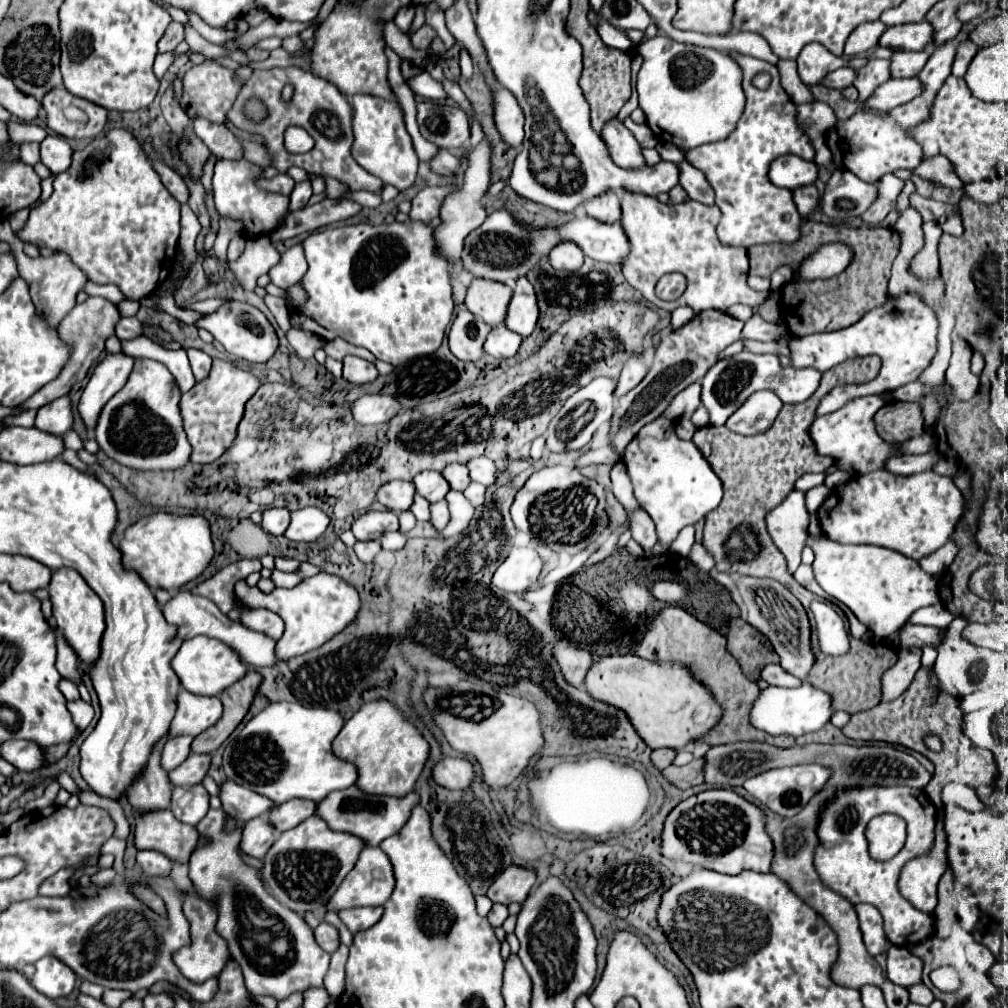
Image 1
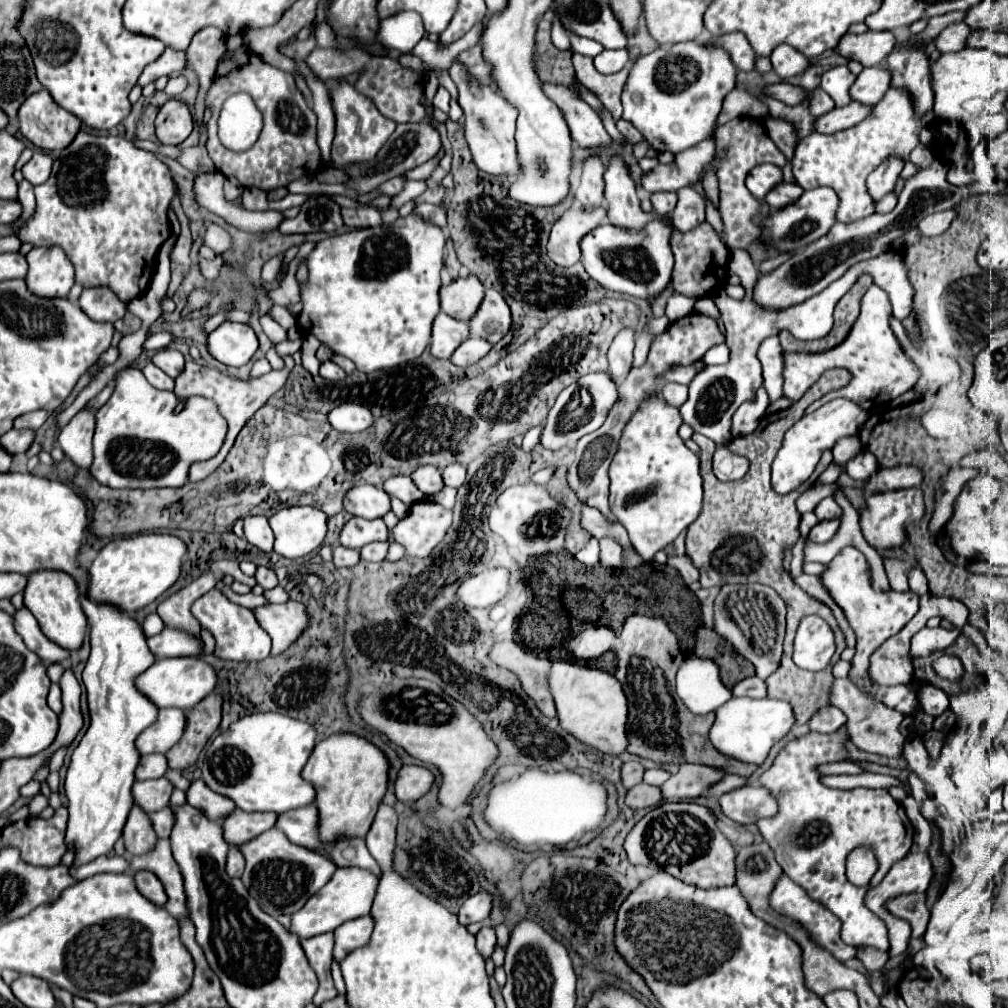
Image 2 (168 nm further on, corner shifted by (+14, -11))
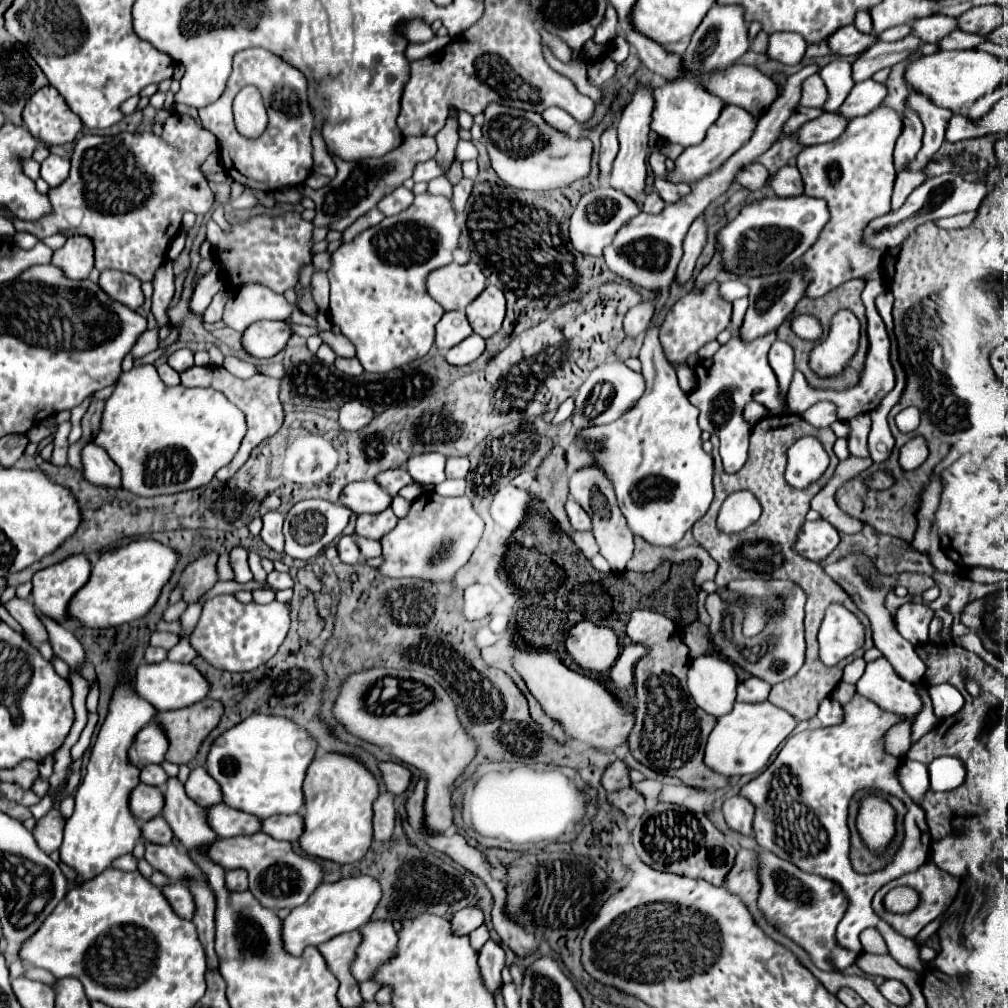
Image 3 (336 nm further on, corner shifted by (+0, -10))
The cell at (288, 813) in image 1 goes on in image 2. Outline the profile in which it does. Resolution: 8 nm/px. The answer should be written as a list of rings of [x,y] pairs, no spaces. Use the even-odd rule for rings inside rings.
[[[234,809],[222,823],[228,845],[242,845],[266,829],[274,827],[274,813],[246,813]]]

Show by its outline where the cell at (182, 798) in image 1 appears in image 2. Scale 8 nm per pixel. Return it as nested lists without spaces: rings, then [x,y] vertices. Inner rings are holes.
[[[164,807],[162,811],[152,813],[150,821],[152,821],[152,827],[160,839],[170,837],[170,823],[174,823],[174,815],[170,815],[170,807]]]

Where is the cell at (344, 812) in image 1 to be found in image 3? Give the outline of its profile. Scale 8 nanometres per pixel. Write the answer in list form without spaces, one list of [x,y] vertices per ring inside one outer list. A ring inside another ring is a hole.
[[[284,814],[272,816],[262,822],[262,832],[270,834],[276,840],[288,840],[296,844],[304,830],[304,816],[302,814]]]

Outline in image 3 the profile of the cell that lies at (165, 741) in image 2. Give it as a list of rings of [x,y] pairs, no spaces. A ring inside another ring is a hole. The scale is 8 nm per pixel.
[[[150,722],[138,732],[130,748],[130,762],[136,764],[138,768],[148,764],[160,764],[164,762],[166,752],[168,752],[168,736],[164,734],[164,730],[160,730],[160,722]]]

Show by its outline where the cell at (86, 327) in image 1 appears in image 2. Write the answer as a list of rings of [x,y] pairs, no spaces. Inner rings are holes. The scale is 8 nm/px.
[[[88,287],[82,291],[78,305],[94,321],[116,323],[126,313],[126,303],[110,287]]]

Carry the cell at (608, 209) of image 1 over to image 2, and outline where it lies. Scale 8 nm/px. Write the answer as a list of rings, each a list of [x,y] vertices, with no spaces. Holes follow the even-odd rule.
[[[590,155],[582,163],[584,163],[584,173],[574,195],[584,207],[598,207],[604,203],[604,179],[602,179],[606,171],[604,161],[600,155]]]

